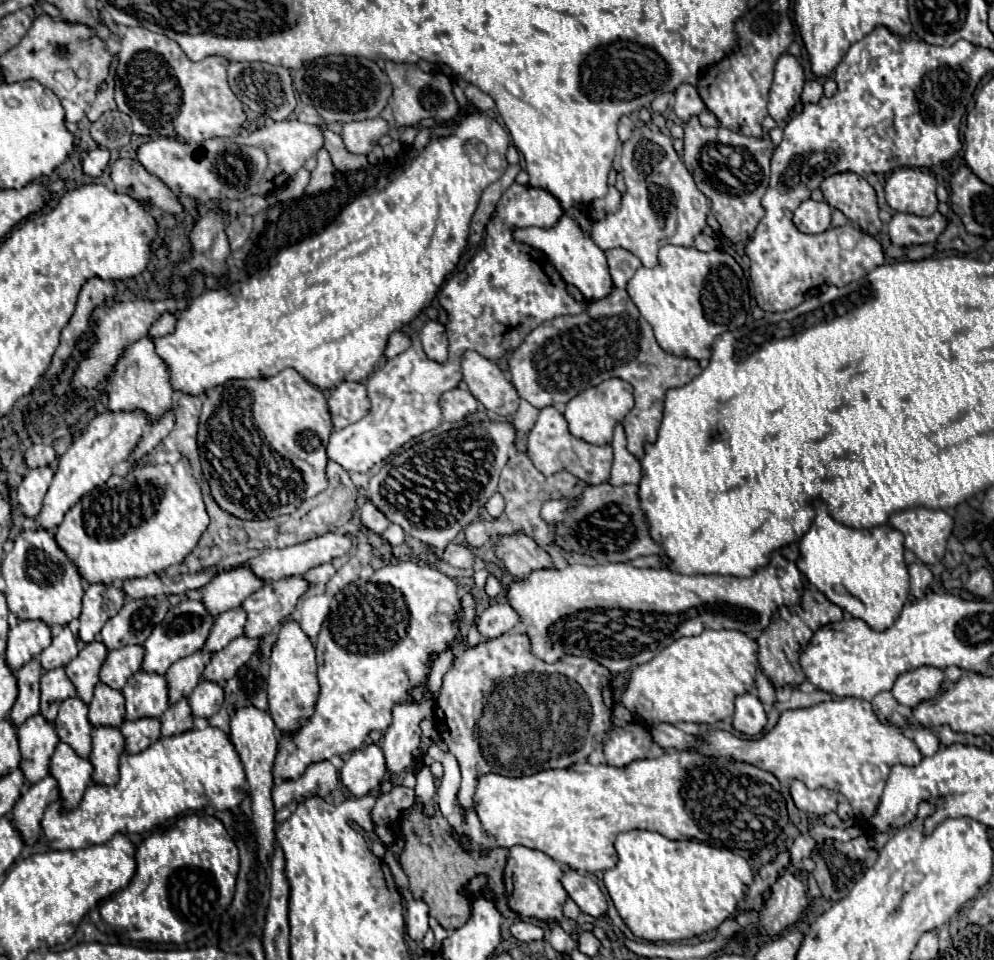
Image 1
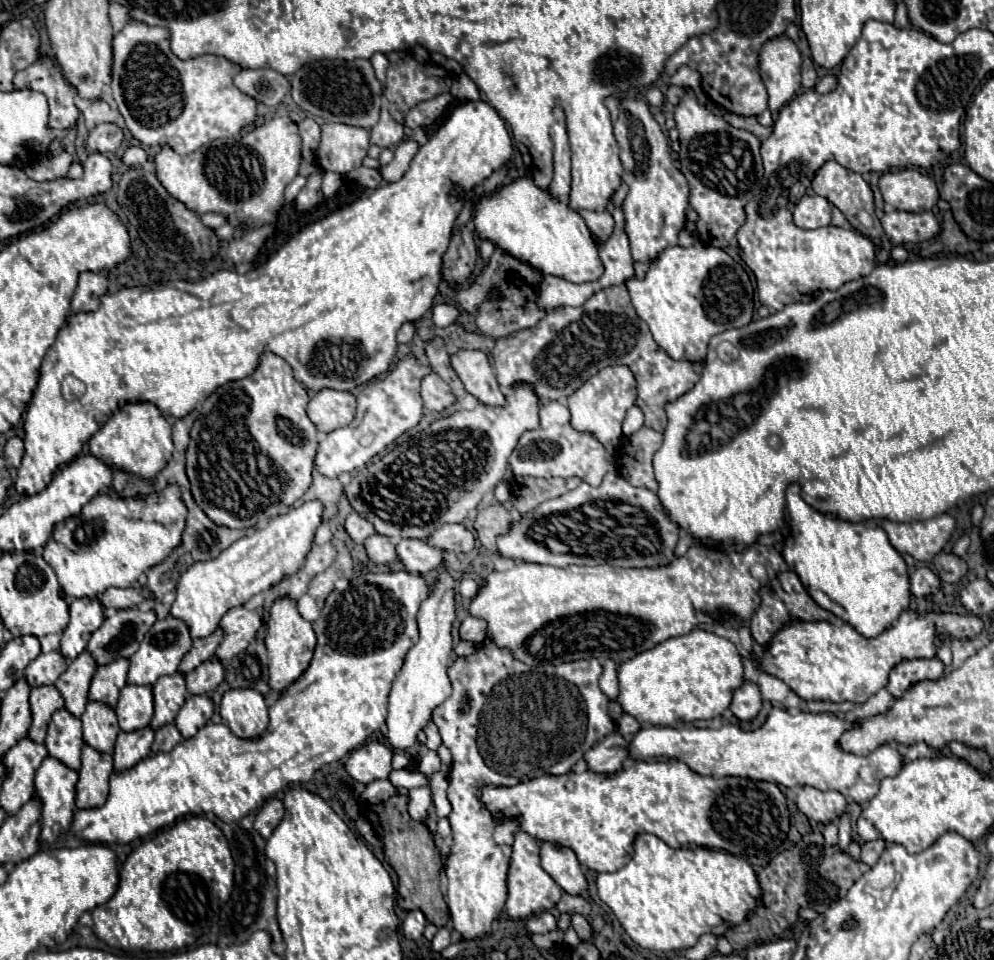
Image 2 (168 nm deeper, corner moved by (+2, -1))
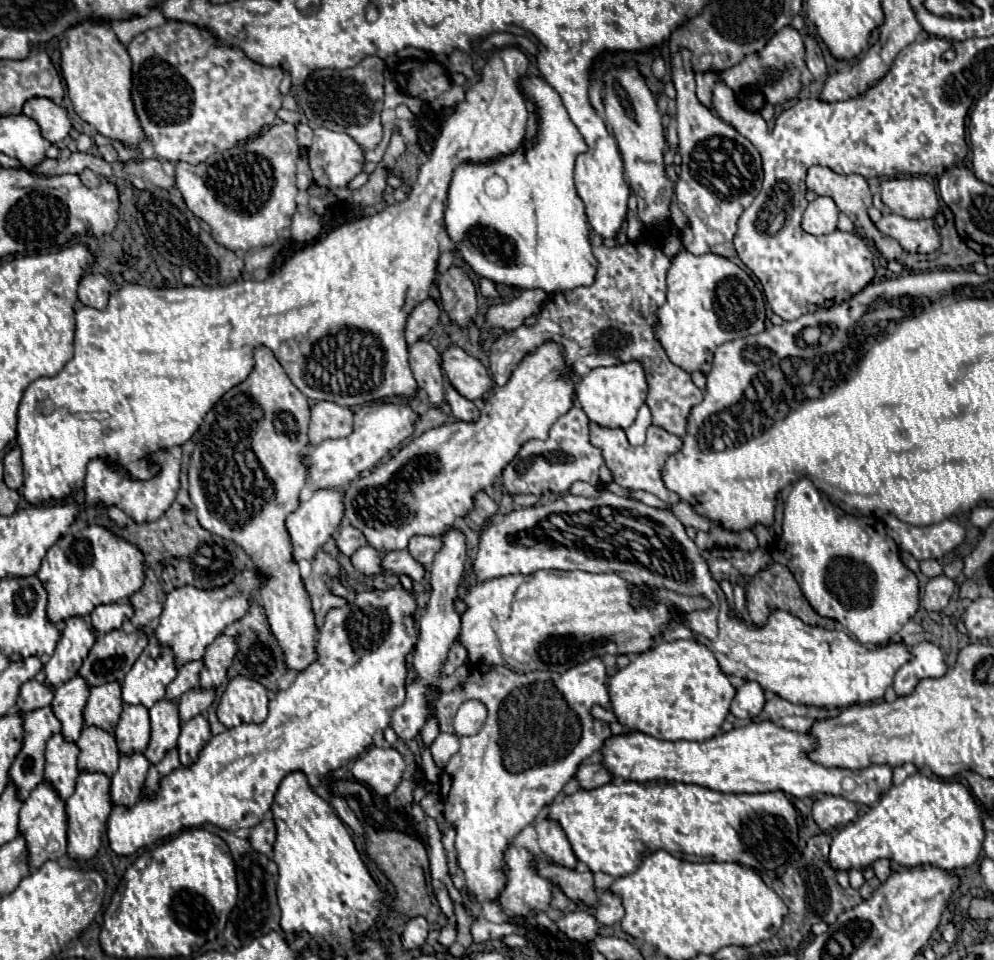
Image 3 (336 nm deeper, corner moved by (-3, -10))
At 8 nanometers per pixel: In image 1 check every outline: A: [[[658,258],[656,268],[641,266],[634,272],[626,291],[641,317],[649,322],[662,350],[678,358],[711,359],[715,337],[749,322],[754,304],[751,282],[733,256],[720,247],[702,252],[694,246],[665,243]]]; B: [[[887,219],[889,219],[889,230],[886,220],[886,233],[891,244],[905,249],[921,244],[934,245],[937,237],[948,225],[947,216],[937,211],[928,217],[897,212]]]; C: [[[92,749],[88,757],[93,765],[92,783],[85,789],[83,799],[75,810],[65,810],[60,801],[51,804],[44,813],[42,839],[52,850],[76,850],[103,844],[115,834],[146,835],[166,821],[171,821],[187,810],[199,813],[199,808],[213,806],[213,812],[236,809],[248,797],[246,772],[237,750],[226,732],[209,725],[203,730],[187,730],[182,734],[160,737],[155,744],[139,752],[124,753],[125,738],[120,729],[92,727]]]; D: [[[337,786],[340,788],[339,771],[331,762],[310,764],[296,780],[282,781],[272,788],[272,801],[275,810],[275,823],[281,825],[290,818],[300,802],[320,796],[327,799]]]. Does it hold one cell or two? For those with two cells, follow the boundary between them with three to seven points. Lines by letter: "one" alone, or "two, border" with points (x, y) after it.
A: one
B: one
C: two, border (124, 753), (120, 757), (118, 779), (114, 785), (92, 783)
D: one

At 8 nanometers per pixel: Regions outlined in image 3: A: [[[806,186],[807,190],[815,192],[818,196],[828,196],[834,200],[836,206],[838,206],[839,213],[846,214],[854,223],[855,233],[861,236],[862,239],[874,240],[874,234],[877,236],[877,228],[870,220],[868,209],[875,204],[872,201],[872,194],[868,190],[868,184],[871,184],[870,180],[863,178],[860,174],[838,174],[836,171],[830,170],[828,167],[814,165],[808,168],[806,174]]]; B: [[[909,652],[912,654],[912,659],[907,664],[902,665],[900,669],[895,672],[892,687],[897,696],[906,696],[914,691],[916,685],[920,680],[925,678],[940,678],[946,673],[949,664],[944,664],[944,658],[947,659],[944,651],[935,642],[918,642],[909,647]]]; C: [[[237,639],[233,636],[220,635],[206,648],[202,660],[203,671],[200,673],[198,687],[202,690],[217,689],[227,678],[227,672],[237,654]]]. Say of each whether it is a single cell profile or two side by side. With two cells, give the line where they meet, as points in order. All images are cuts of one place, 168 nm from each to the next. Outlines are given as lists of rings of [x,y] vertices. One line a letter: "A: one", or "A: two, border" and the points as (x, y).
A: one
B: one
C: one

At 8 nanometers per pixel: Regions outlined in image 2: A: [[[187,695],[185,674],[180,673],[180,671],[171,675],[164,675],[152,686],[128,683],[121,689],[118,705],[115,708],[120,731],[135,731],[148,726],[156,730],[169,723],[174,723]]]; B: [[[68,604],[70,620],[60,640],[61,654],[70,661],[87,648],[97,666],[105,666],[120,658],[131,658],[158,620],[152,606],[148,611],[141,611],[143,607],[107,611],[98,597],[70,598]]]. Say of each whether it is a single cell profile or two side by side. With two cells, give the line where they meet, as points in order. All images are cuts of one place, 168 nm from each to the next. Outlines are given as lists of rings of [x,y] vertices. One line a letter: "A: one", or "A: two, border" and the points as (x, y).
A: two, border (152, 686), (153, 713), (150, 725)
B: two, border (107, 611), (103, 621), (90, 635), (86, 644), (87, 647)

